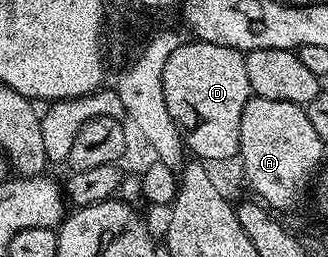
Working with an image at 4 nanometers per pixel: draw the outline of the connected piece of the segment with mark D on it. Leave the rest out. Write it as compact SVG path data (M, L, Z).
M202 41L180 42L173 53L169 53L169 61L165 61L163 88L165 89L165 105L169 105L169 117L179 126L186 150L191 151L196 160L218 161L233 158L239 154L239 138L241 137L241 113L245 113L245 105L252 98L249 76L245 73L244 52L235 51L225 45L213 45Z

